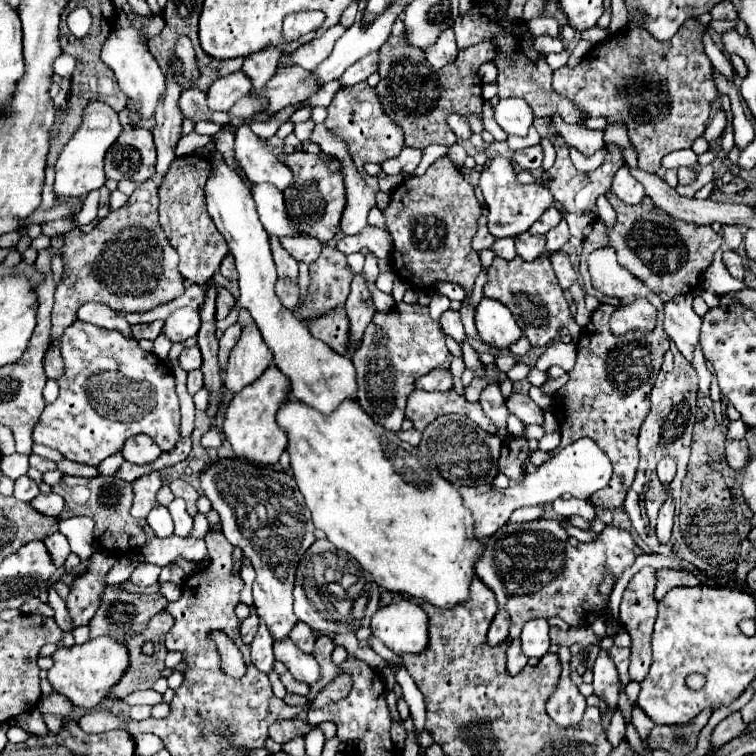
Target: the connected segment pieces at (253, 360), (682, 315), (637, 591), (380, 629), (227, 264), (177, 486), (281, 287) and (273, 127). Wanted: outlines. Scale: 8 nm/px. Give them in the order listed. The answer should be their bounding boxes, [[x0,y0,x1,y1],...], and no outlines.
[[225,324,273,392],[663,294,701,362],[619,568,657,682],[371,600,427,654],[219,254,237,280],[169,480,199,516],[275,278,299,310],[250,111,281,139]]

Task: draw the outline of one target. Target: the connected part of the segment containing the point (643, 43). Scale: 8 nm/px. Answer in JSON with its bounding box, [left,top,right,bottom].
[553,18,719,172]

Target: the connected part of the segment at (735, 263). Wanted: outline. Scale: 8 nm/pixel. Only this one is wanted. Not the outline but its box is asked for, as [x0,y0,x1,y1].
[723,250,745,280]

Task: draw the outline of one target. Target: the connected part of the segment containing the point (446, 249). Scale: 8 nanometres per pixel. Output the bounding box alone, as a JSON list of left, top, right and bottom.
[383,156,481,298]

